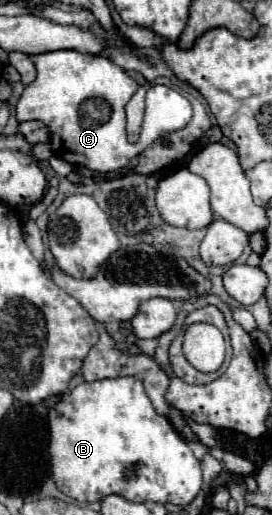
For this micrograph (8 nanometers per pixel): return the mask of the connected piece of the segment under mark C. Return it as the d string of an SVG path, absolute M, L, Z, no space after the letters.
M50 51L30 59L38 75L16 105L18 121L42 121L50 129L54 155L72 165L84 165L100 173L124 169L138 155L136 143L128 143L124 129L124 107L136 93L136 81L106 55Z

